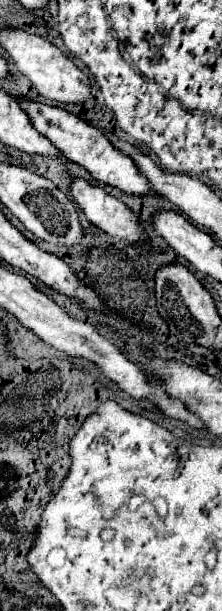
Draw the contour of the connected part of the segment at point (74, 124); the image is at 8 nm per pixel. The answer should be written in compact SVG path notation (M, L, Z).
M19 96L17 98L21 110L29 116L33 128L45 136L55 148L61 150L61 154L77 164L81 164L83 168L87 168L91 172L91 176L99 182L105 182L109 186L115 186L119 190L125 190L129 194L153 194L153 190L149 188L147 180L137 172L137 166L133 164L133 160L129 160L129 156L117 152L103 136L103 132L91 124L87 124L85 120L77 118L75 114L69 114L67 110L59 108L59 106L49 106L37 100L31 100L27 96Z

